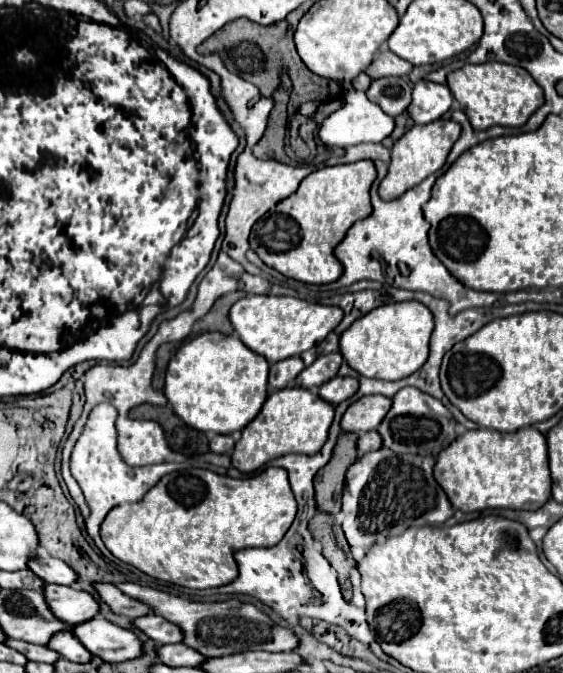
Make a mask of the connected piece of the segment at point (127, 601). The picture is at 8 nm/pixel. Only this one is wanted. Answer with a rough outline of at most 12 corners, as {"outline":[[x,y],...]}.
{"outline":[[97,583],[99,597],[119,615],[153,613],[111,583]]}

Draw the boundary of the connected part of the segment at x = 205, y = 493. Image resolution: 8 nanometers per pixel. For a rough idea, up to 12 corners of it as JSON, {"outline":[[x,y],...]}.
{"outline":[[281,467],[165,475],[105,547],[189,589],[231,583],[297,501]]}

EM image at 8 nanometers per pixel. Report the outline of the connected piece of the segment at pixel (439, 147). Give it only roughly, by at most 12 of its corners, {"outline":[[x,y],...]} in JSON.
{"outline":[[451,119],[415,125],[395,143],[385,201],[439,171],[459,139]]}

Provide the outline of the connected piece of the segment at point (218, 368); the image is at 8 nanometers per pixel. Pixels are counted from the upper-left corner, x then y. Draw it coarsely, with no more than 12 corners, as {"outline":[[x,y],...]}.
{"outline":[[205,333],[169,361],[191,427],[235,433],[267,399],[269,363]]}

